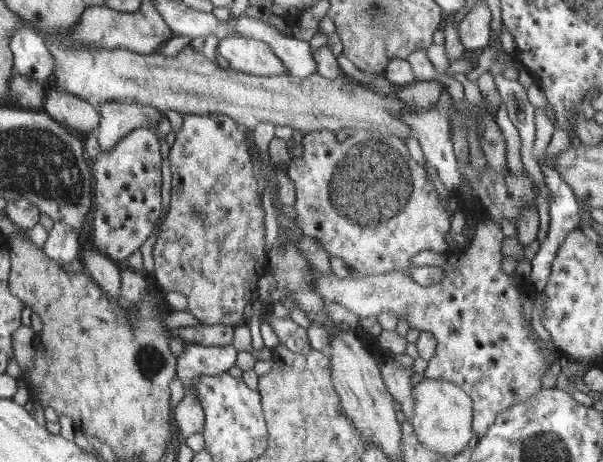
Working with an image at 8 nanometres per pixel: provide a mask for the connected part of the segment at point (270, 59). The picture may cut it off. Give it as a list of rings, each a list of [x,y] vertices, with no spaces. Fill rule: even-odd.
[[[237,33],[219,40],[216,50],[229,62],[231,69],[241,74],[248,73],[255,78],[288,74],[284,62],[262,40]]]

